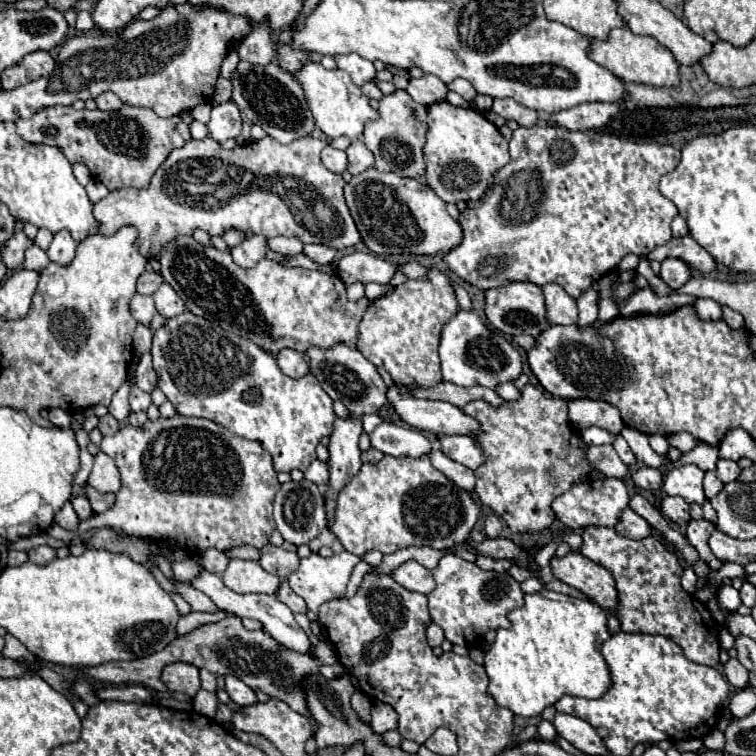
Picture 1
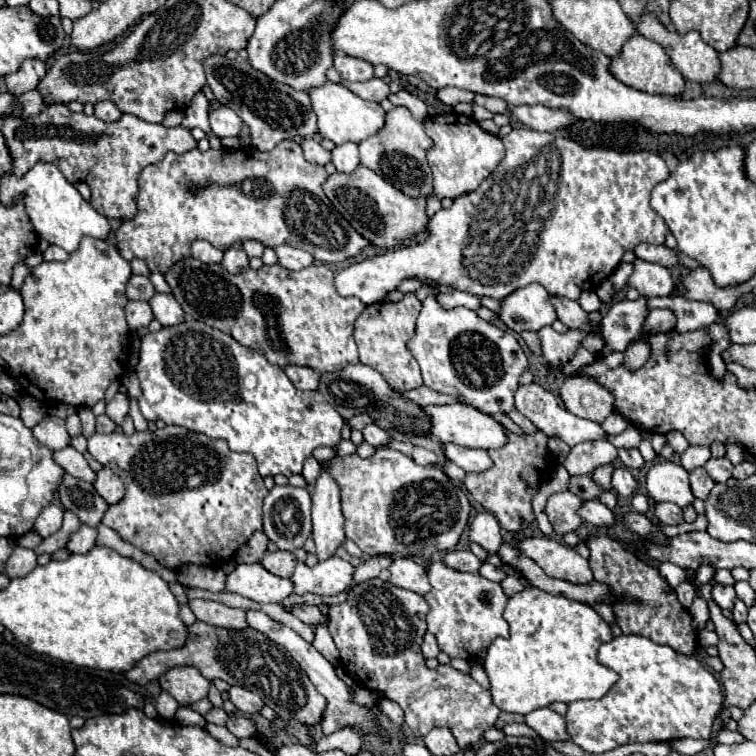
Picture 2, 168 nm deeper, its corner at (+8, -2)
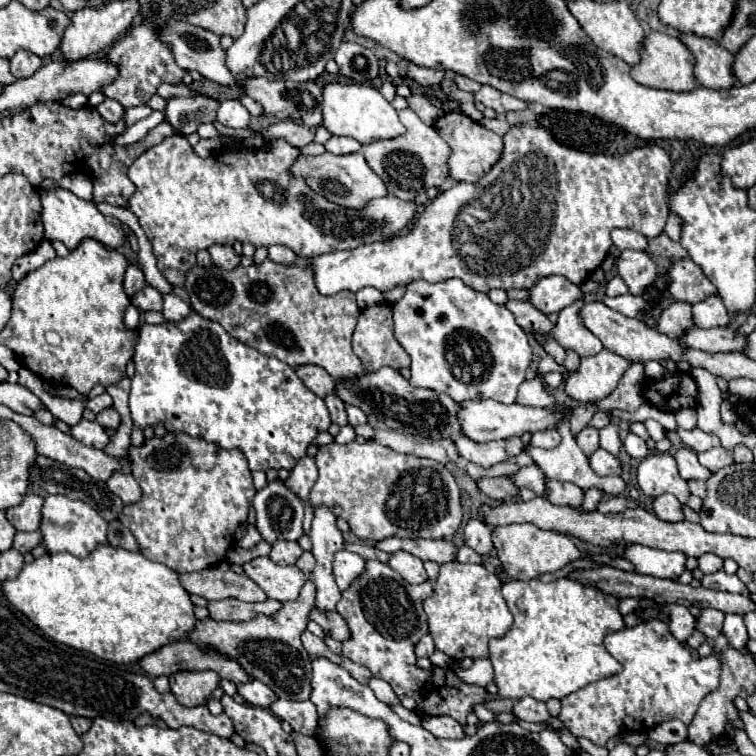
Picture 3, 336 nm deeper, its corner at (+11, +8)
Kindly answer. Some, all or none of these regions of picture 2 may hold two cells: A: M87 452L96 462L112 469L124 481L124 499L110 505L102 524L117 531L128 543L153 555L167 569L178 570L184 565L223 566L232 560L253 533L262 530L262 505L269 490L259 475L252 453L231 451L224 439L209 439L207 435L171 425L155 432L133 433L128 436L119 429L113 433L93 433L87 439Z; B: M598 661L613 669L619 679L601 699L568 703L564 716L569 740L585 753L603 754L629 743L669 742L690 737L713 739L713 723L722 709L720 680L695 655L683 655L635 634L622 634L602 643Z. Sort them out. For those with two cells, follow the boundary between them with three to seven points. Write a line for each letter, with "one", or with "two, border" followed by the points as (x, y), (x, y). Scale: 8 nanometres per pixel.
A: one
B: one

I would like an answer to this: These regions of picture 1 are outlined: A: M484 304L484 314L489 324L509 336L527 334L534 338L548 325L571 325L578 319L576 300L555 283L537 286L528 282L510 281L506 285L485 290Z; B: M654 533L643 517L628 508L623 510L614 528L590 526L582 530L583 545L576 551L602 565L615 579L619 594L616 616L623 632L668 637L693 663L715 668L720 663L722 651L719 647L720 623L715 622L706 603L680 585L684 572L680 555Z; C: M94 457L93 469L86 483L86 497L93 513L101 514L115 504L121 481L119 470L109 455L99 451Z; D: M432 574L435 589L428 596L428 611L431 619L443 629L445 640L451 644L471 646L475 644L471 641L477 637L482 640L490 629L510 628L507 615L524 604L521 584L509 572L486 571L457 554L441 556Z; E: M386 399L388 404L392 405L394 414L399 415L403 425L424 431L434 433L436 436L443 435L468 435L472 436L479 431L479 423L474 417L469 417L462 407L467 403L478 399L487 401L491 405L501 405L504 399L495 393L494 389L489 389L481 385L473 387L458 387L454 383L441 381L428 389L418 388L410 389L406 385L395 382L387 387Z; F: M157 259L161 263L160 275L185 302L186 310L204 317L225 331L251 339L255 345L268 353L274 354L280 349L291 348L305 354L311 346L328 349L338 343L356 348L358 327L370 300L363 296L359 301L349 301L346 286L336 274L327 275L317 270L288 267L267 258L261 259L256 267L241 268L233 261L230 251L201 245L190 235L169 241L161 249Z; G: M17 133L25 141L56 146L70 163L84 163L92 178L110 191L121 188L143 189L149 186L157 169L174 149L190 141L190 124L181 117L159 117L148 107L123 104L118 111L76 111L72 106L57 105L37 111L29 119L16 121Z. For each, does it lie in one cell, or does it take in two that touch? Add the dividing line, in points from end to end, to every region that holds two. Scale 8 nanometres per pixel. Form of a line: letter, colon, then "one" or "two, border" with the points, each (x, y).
A: two, border (541, 286), (540, 290), (548, 324)
B: two, border (614, 528), (621, 535), (633, 539), (654, 534)
C: two, border (87, 485), (100, 492), (113, 492), (115, 494)
D: one
E: two, border (411, 389), (410, 392), (414, 396), (446, 400), (461, 408)
F: one
G: one

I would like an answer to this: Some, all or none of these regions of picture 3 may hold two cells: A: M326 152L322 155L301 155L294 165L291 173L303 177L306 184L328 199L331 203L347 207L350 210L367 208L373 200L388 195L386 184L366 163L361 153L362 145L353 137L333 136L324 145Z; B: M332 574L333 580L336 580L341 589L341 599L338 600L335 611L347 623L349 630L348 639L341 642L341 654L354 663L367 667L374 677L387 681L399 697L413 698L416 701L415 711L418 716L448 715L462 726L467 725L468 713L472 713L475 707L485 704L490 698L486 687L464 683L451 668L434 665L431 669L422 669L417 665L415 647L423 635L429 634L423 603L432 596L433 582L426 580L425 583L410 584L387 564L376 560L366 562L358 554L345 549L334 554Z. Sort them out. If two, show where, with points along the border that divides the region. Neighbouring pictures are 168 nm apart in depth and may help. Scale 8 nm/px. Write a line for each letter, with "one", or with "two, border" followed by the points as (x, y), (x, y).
A: two, border (326, 152), (337, 155), (360, 152)
B: two, border (367, 562), (363, 570), (345, 589), (341, 590)

